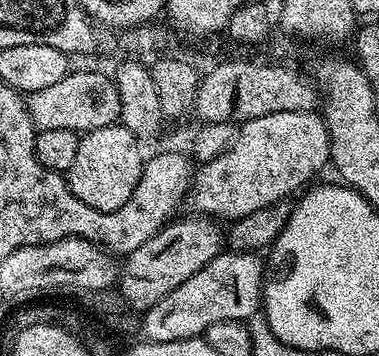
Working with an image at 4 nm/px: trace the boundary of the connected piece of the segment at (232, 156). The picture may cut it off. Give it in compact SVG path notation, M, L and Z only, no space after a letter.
M278 111L274 115L250 119L239 126L238 132L232 138L232 145L226 151L222 151L214 159L203 162L195 170L190 201L200 208L197 210L201 214L211 215L216 219L245 217L262 207L270 207L274 203L291 198L292 192L295 194L301 187L307 186L313 180L311 177L323 165L329 164L329 151L328 128L319 112Z

